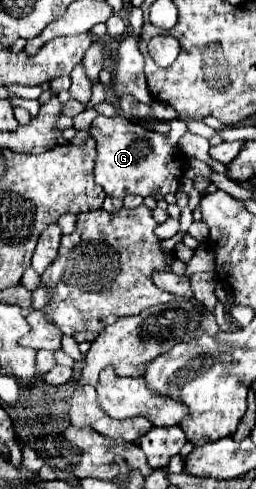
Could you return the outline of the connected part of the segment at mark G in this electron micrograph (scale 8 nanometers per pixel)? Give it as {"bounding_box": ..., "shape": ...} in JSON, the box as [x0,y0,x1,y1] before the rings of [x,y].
{"bounding_box":[90,115,186,199],"shape":[[[98,115],[92,125],[90,125],[90,135],[96,139],[98,143],[98,157],[96,157],[96,167],[94,167],[94,175],[96,175],[96,183],[104,187],[106,195],[110,197],[120,197],[124,199],[126,195],[142,195],[148,197],[152,195],[154,199],[164,199],[168,193],[176,193],[180,189],[184,171],[182,167],[186,165],[186,157],[180,151],[178,145],[170,145],[168,143],[168,135],[160,135],[140,123],[130,121],[124,115],[114,115],[114,117],[104,117]]]}

